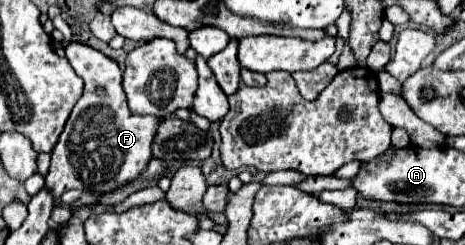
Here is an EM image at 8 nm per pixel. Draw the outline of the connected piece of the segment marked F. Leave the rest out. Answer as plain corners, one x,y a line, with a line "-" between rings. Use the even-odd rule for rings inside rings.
76,41
68,43
66,59
84,81
84,91
54,145
52,163
44,177
46,189
54,195
56,203
60,203
60,195
66,189
82,189
100,195
134,181
152,159
150,147
158,133
158,123
162,123
162,119
152,115
140,117
130,113
122,89
122,69
114,59

